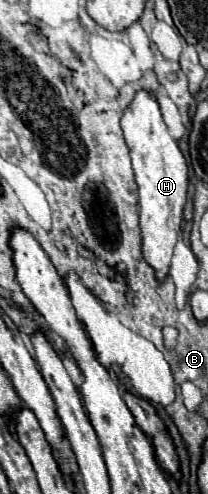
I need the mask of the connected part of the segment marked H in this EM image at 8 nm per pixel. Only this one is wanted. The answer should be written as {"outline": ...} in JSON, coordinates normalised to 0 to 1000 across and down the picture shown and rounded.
{"outline":[[[668,182],[582,239],[601,287],[630,308],[639,344],[668,377],[668,437],[688,474],[688,518],[745,543],[755,563],[784,563],[822,538],[832,498],[880,449],[880,421],[899,401],[899,332],[822,279],[784,243],[755,198],[716,182]]]}

